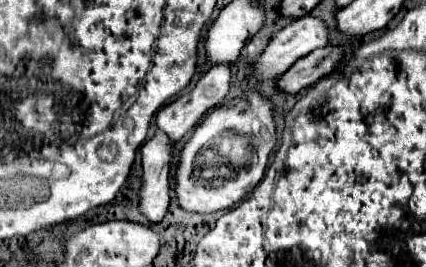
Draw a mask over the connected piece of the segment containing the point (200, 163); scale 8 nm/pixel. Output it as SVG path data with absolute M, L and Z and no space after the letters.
M247 91L241 97L235 97L233 101L223 103L221 107L215 107L195 127L191 139L183 145L179 153L177 171L175 171L177 205L189 213L215 213L215 211L231 209L247 193L251 193L255 185L261 181L269 163L269 155L273 153L275 141L277 141L277 135L275 135L275 123L273 123L273 107L271 107L271 101L265 99L261 93Z

